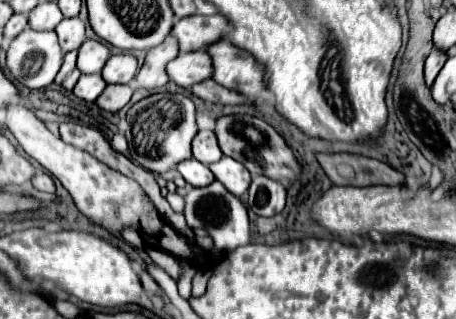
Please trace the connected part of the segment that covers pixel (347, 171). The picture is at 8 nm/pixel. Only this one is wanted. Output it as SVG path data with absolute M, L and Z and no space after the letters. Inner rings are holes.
M317 155L325 175L333 185L371 187L371 185L405 185L403 173L393 167L359 155ZM353 179L353 183L351 183Z

